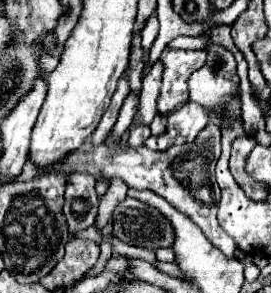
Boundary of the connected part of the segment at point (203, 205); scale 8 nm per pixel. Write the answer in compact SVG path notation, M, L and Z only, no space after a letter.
M208 125L200 131L200 135L186 145L170 147L162 153L150 151L148 147L110 147L102 143L100 147L92 147L88 138L80 151L72 151L64 163L56 163L56 167L48 167L48 171L68 171L68 173L88 173L104 179L122 179L132 189L150 189L164 197L170 205L174 205L180 213L188 215L208 237L208 241L218 247L228 259L236 253L236 243L232 243L232 237L222 231L216 219L218 211L218 199L220 199L220 187L214 179L214 165L220 157L220 129L216 125Z

